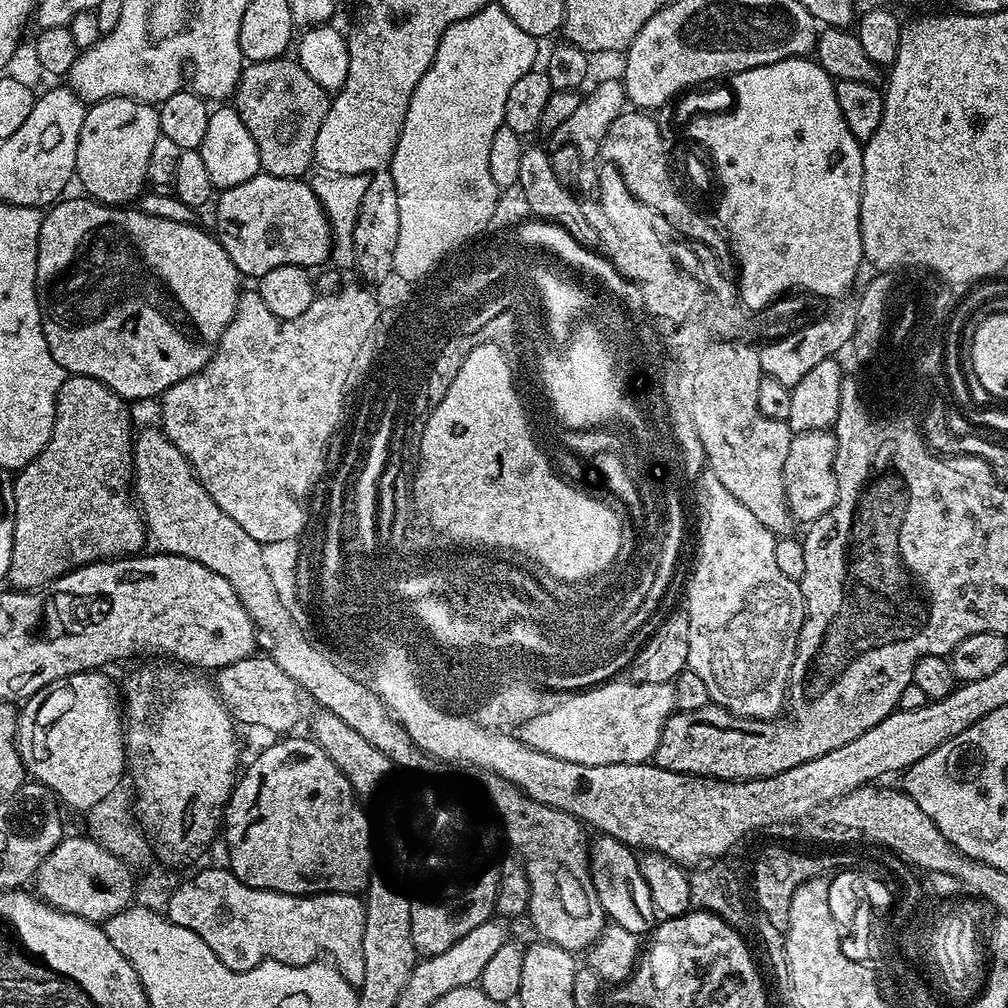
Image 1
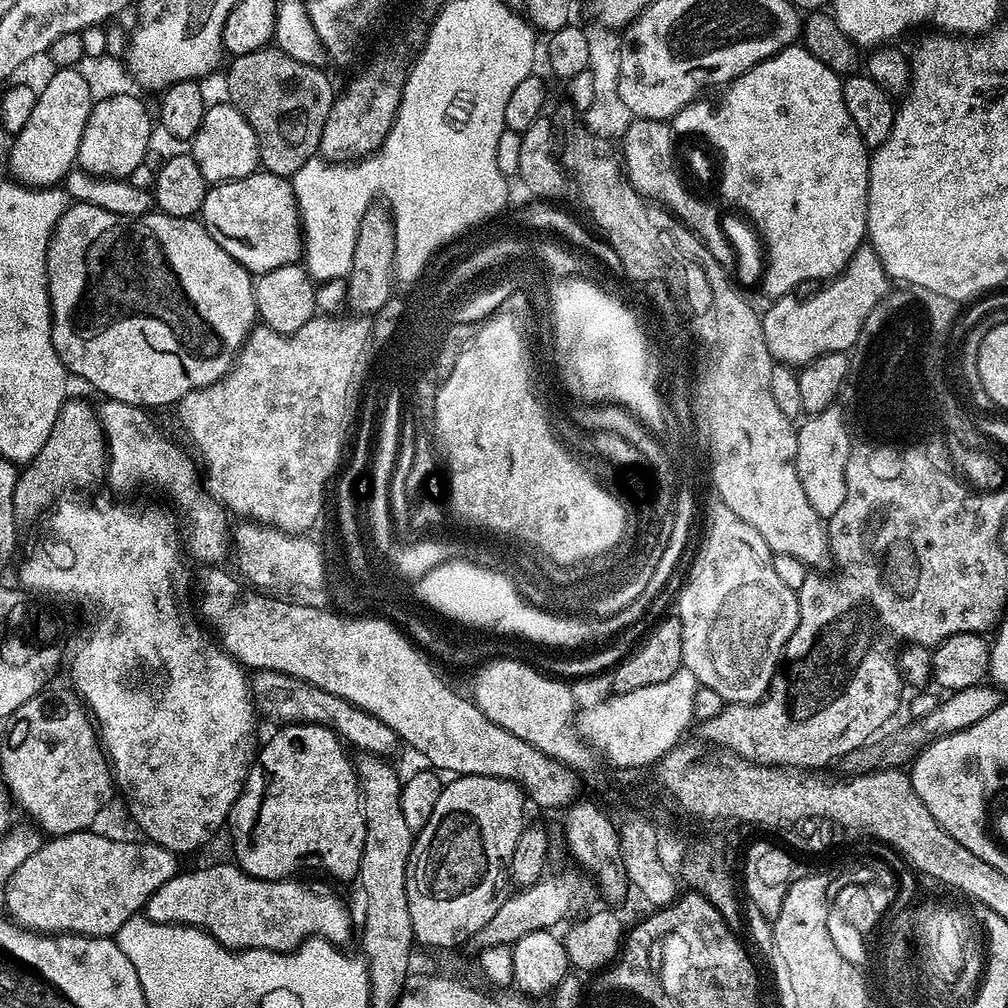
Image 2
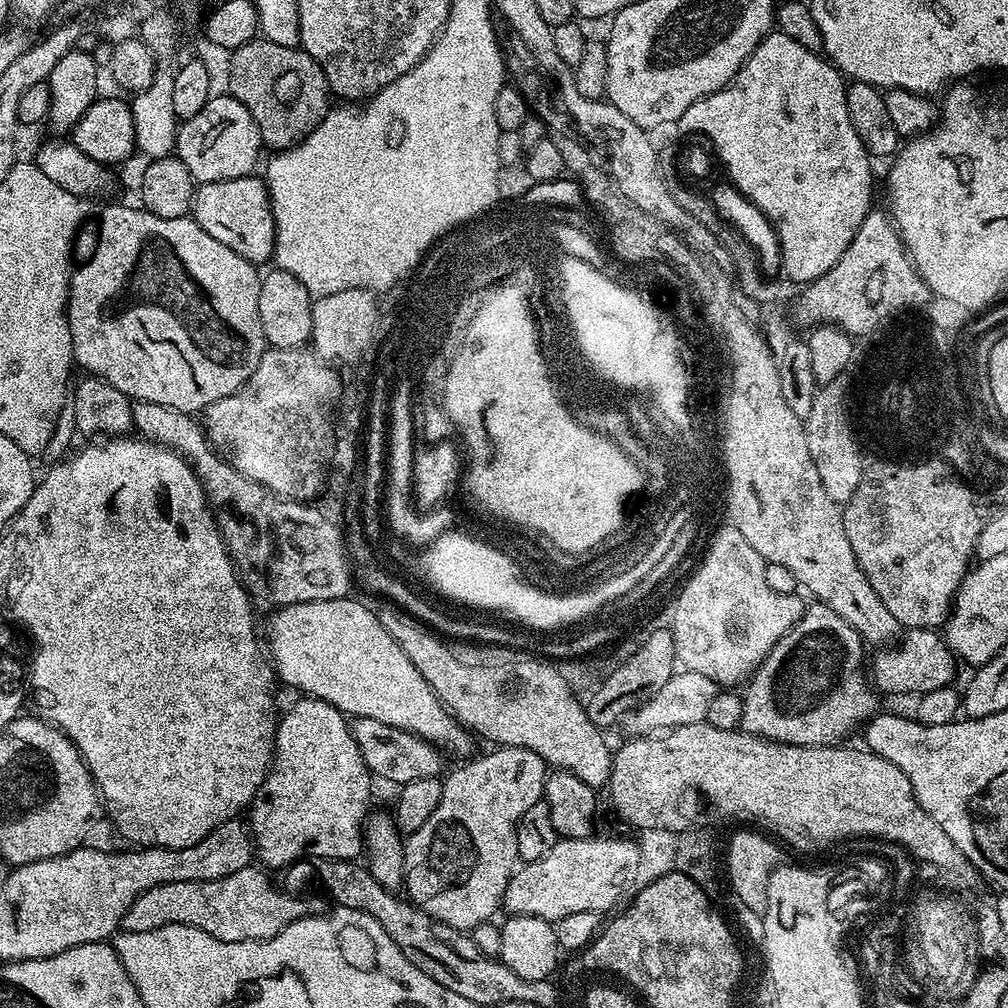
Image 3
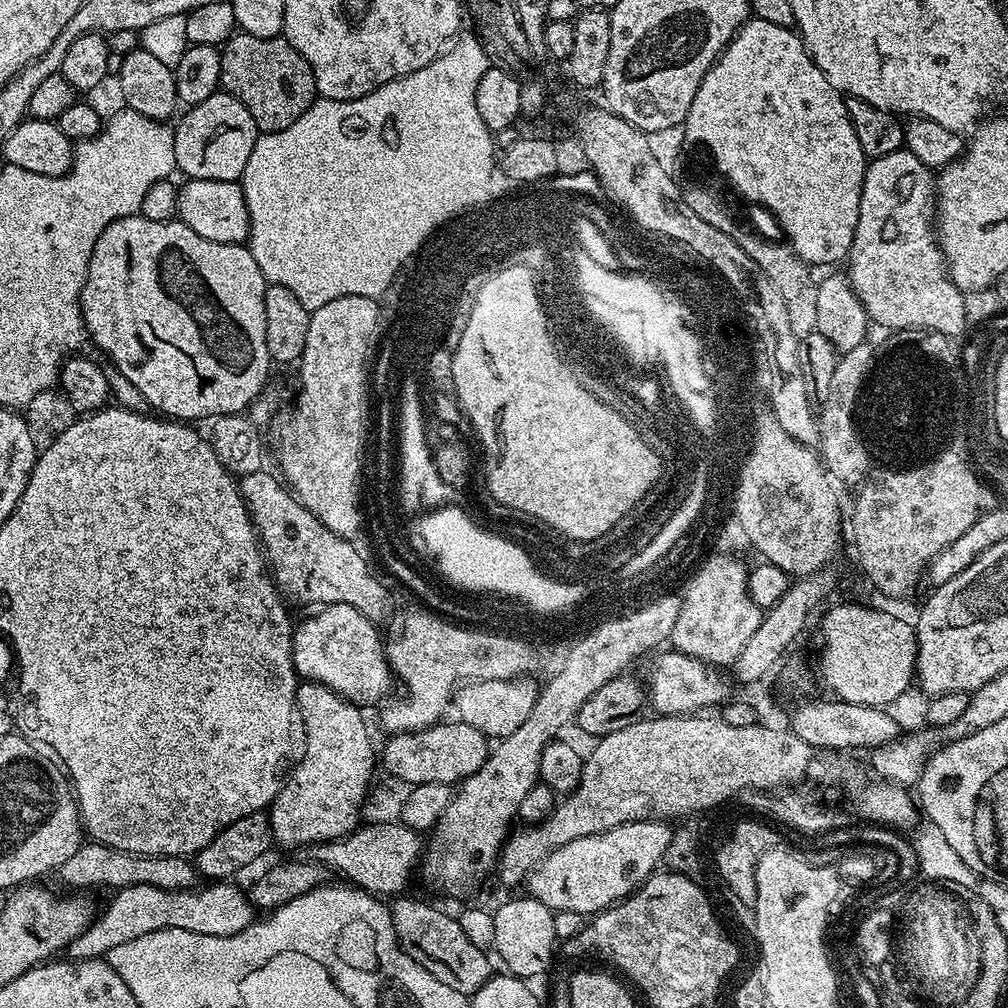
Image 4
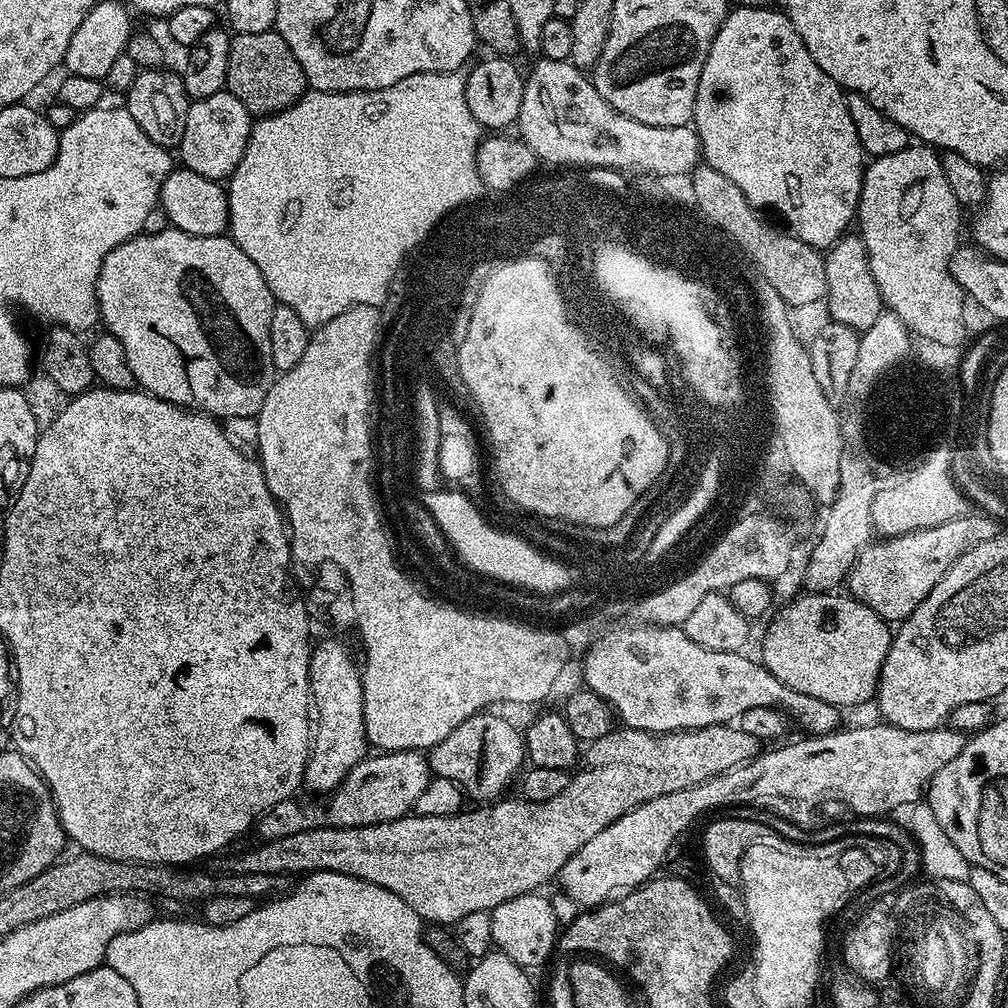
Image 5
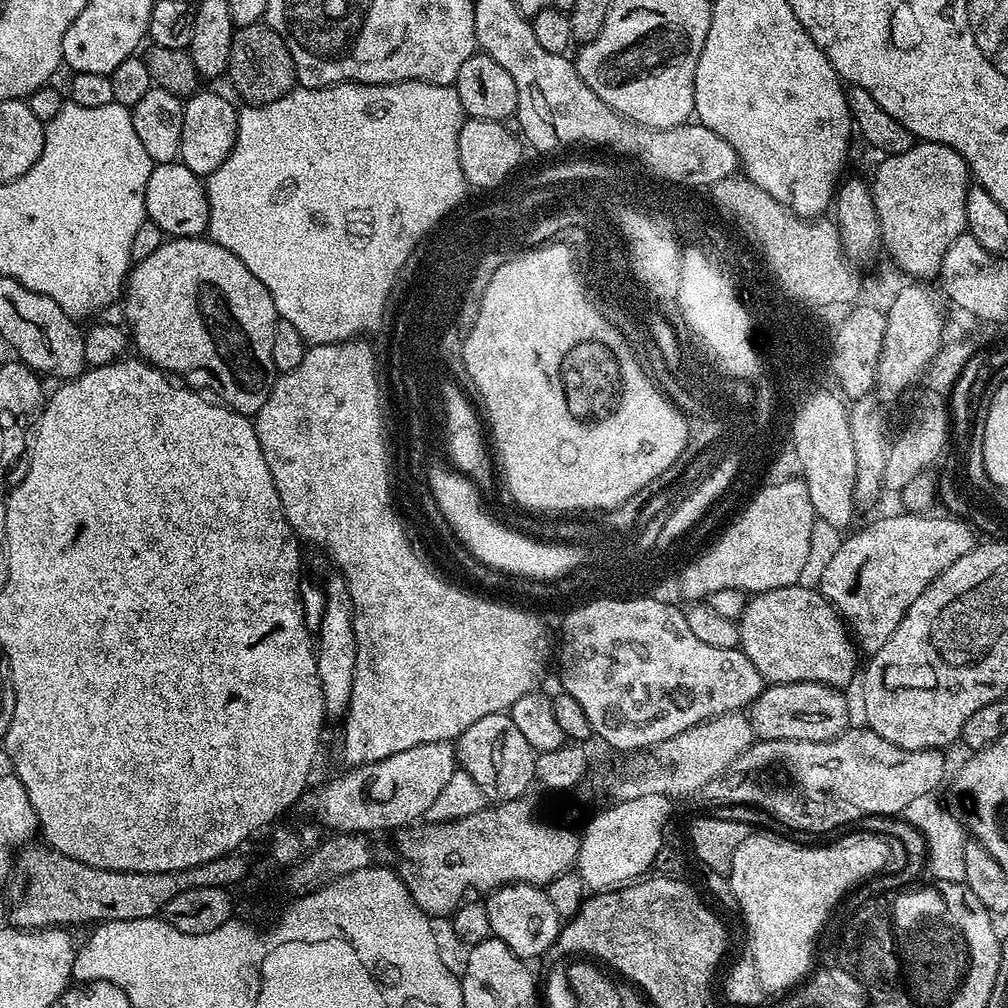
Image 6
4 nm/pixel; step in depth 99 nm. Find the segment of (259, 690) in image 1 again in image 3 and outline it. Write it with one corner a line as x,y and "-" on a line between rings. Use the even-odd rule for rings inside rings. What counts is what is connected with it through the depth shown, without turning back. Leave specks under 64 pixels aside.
355,717
350,724
354,742
362,750
362,762
377,781
389,780
393,786
418,782
418,778
439,777
445,771
441,749
406,730
398,730
386,722
374,718
-
441,756
441,757
440,757
-
444,768
444,769
443,769
-
441,771
441,772
440,772

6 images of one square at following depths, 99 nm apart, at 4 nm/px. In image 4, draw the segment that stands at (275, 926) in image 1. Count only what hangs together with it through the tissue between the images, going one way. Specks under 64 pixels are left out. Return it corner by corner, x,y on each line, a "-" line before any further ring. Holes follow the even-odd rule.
208,882
203,886
197,886
194,888
179,888
178,890
162,890
158,886
146,886
145,884
139,884
138,886
126,886
125,888
113,891
111,893
112,901
105,906
104,909
99,909
98,915
93,919
90,927
82,933
78,938
74,938
72,943
68,945
66,952
72,960
99,960
107,957
108,952
114,946
122,946
122,942
134,942
134,938
142,938
142,934
154,934
158,930
170,930
171,928
177,928
178,930
190,930
194,934
210,934
211,936
229,936
230,934
238,934
242,930
246,930
246,926
250,926
254,919
254,909
252,903
248,901
247,891
242,887
239,888
236,882

